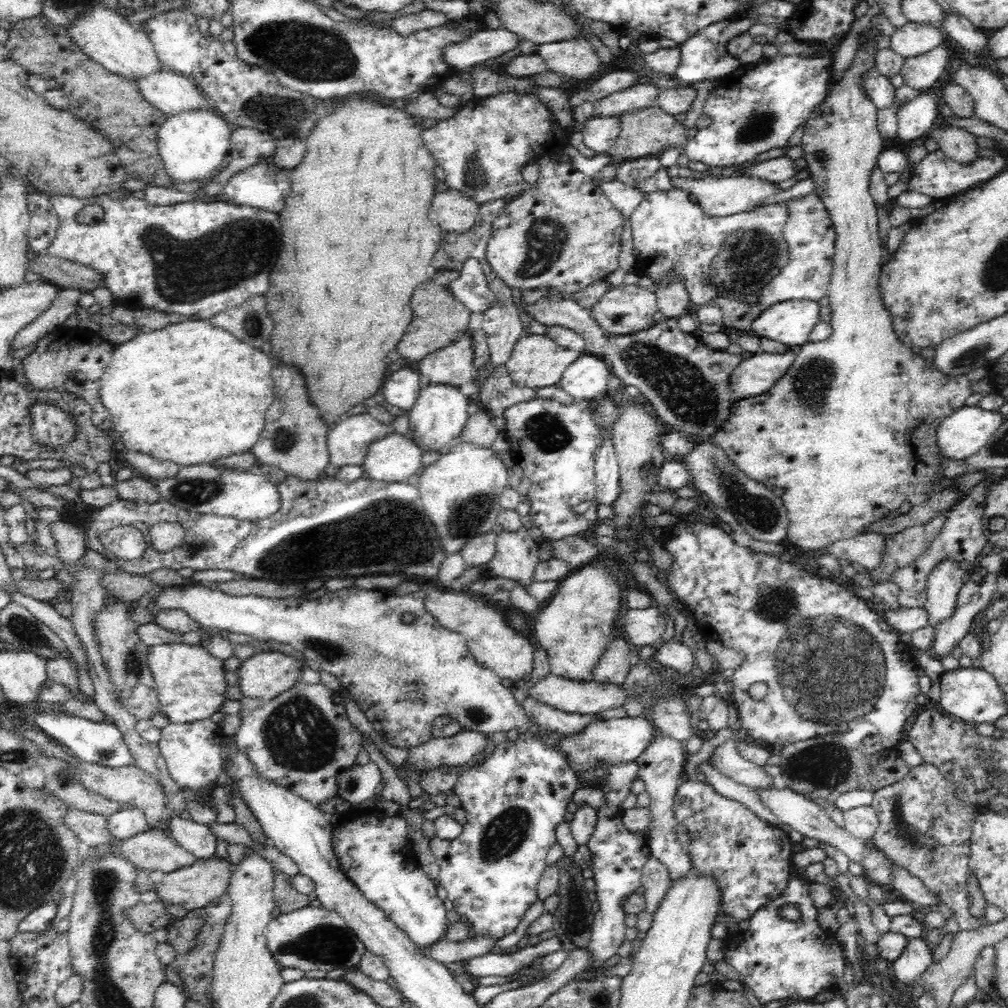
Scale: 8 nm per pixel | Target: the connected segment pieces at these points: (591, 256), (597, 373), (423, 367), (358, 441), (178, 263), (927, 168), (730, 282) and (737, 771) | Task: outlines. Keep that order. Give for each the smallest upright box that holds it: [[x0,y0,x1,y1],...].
[[486,157,624,293],[559,353,610,400],[418,330,474,386],[327,413,391,466],[47,194,282,320],[907,149,1006,200],[631,189,790,310],[707,738,780,790]]

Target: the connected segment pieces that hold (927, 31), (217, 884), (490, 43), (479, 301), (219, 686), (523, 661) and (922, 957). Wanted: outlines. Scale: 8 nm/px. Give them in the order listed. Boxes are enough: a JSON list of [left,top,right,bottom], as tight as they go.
[[890,22,946,60],[155,856,233,911],[445,27,521,71],[444,259,498,312],[148,643,228,724],[425,588,535,680],[894,938,933,986]]

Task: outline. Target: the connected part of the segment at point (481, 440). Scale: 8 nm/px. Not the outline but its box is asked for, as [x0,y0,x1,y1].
[459,408,500,448]

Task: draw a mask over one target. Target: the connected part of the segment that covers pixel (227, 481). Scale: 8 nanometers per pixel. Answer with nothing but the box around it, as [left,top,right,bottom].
[155,464,281,521]

